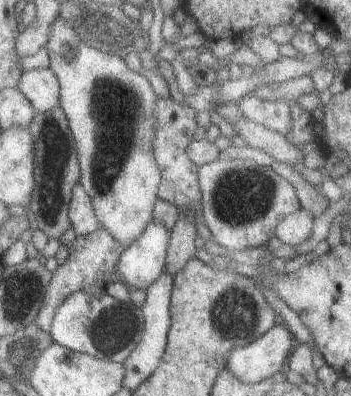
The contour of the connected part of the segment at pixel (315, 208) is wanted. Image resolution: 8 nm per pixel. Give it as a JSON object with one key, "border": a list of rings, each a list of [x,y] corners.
{"border":[[[274,161],[270,166],[275,173],[291,184],[301,208],[308,211],[313,217],[317,217],[327,209],[328,201],[323,200],[313,189],[312,184],[305,180],[304,173],[299,173],[283,162]]]}

